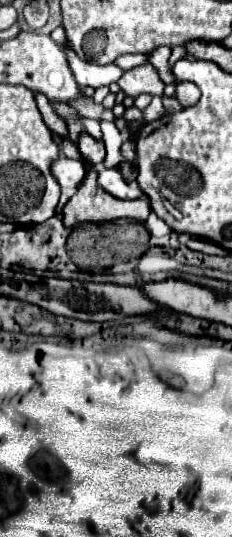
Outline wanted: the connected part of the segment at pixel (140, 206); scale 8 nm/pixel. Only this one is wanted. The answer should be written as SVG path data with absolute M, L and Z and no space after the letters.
M87 165L87 175L83 179L83 185L79 185L77 193L63 207L63 223L65 227L75 227L77 223L85 223L85 221L101 223L101 221L113 221L123 217L145 221L149 213L151 207L145 199L123 201L103 191L103 187L97 185L95 167Z

